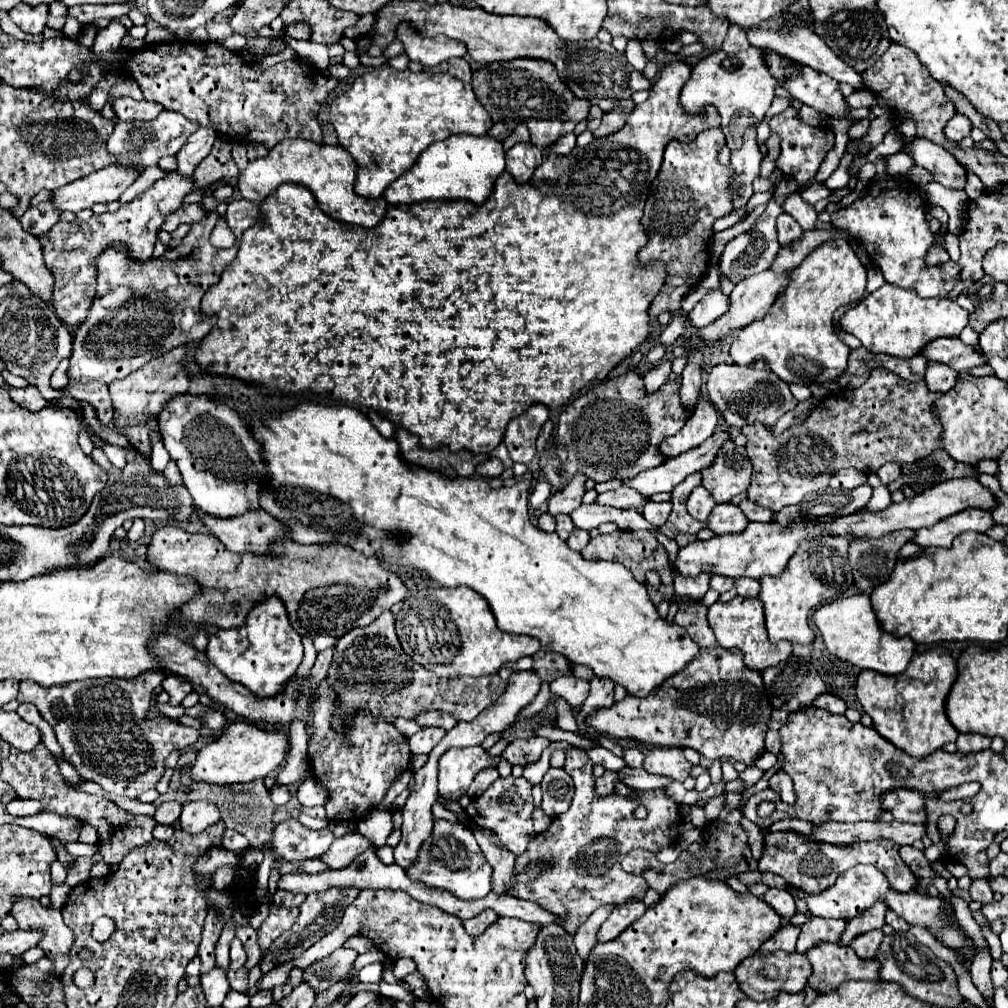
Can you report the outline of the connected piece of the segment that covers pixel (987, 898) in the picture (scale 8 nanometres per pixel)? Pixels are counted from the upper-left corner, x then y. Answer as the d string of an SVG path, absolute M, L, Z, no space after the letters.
M987 878L973 880L973 884L971 884L971 888L969 888L969 894L971 894L971 898L977 900L977 902L983 902L983 904L993 902L993 890L991 890Z

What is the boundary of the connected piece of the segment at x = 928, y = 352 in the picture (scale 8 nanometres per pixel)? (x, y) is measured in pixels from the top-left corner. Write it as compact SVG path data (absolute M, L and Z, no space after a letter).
M937 338L921 350L921 356L927 358L927 362L941 362L955 372L971 370L975 366L985 364L985 356L977 352L973 346L963 344L959 338Z

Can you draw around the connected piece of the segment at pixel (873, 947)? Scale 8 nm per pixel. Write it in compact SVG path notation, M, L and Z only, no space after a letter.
M873 930L873 932L869 932L869 934L863 934L863 936L855 938L855 940L851 942L851 948L857 952L859 958L875 960L881 940L883 940L883 932L881 932L881 930Z

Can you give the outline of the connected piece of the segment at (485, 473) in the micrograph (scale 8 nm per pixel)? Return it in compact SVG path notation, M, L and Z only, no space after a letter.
M489 458L487 462L477 466L477 476L481 478L495 478L501 476L501 472L503 472L503 462L497 458Z

